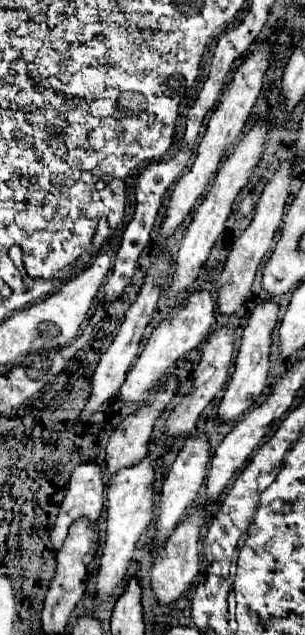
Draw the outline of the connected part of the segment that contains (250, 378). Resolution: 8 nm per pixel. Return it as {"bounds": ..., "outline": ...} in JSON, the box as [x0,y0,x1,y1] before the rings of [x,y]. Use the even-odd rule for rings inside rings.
{"bounds":[218,302,278,422],"outline":[[[262,302],[258,304],[250,318],[248,318],[248,324],[244,326],[244,332],[242,332],[242,344],[240,344],[240,350],[238,350],[238,358],[236,358],[236,368],[234,368],[234,374],[224,390],[224,396],[220,400],[220,408],[218,408],[218,416],[222,422],[228,422],[228,420],[236,420],[240,414],[244,414],[246,410],[250,410],[262,390],[266,388],[266,376],[268,376],[268,356],[270,356],[270,340],[272,340],[272,330],[278,322],[278,304],[276,302]]]}

